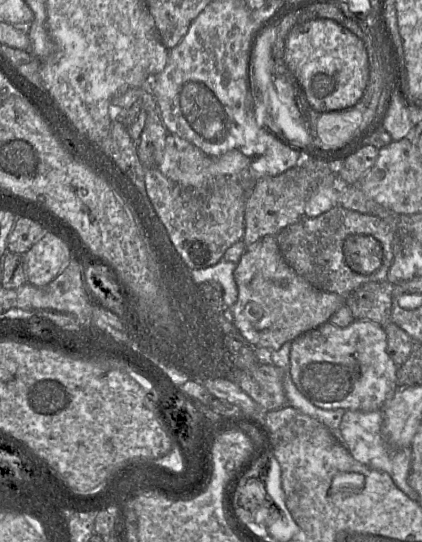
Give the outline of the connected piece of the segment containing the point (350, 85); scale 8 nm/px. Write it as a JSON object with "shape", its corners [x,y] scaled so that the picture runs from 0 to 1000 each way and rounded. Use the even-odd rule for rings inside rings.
{"shape":[[[742,35],[699,46],[680,65],[673,107],[746,205],[815,203],[863,175],[877,140],[867,87],[841,63],[784,35]]]}

